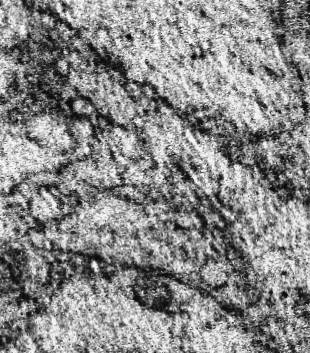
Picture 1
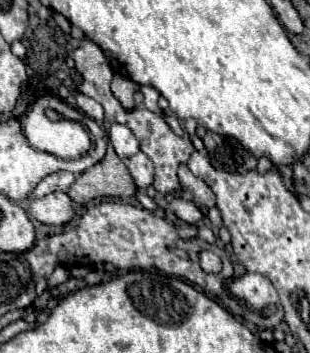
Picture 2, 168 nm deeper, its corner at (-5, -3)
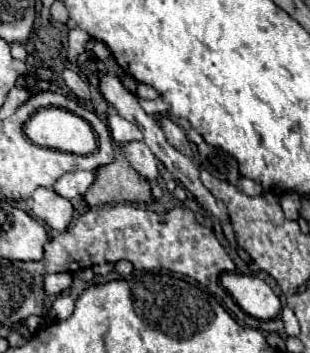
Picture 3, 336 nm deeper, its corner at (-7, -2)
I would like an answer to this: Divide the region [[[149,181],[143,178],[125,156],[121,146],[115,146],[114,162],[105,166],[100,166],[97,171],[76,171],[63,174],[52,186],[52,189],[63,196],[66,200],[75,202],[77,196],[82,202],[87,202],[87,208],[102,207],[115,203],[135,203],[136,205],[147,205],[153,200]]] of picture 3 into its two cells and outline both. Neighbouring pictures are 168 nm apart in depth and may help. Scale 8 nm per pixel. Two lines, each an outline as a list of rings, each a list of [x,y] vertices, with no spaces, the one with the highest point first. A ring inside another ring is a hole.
[[[117,145],[114,151],[114,162],[97,169],[95,182],[84,194],[82,202],[87,202],[87,208],[115,203],[135,203],[146,206],[153,200],[149,185],[149,181],[129,164],[121,146]]]
[[[76,171],[63,174],[52,186],[52,189],[66,200],[75,202],[84,197],[89,187],[95,182],[96,171]]]

